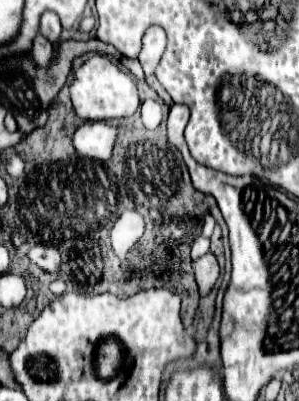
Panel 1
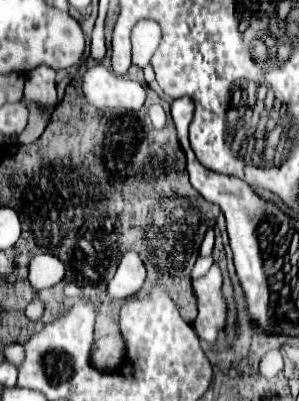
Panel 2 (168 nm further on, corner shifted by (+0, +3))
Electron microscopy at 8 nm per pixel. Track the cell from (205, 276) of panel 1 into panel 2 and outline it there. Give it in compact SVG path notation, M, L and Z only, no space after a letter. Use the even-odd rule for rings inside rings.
M214 263L204 277L194 279L192 287L198 299L198 317L192 327L198 337L214 343L218 331L224 327L226 321L226 305L220 291L222 273L218 269L218 263Z

